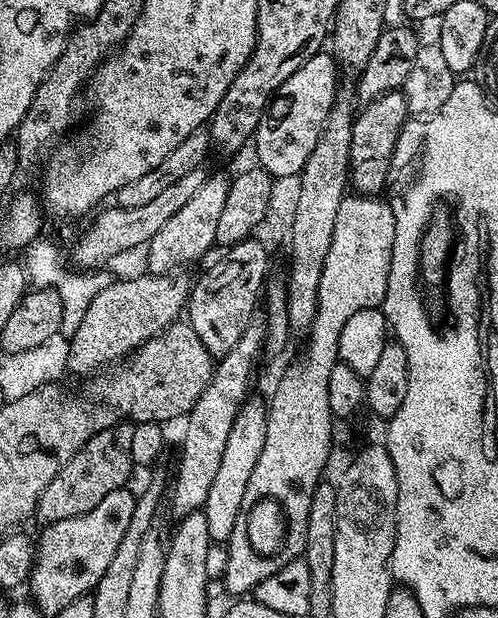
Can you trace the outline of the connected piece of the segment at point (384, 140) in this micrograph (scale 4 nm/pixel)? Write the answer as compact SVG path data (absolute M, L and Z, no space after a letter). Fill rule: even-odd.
M403 90L388 91L382 97L365 104L356 114L350 133L350 187L358 195L379 196L387 188L390 161L398 133L408 122L410 112Z

